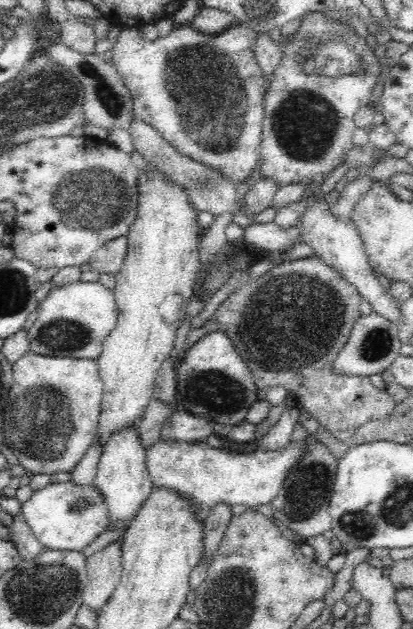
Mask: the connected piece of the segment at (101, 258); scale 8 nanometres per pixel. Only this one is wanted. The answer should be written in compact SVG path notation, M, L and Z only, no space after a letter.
M120 236L103 244L87 262L91 270L115 275L123 265L127 253L127 237Z

